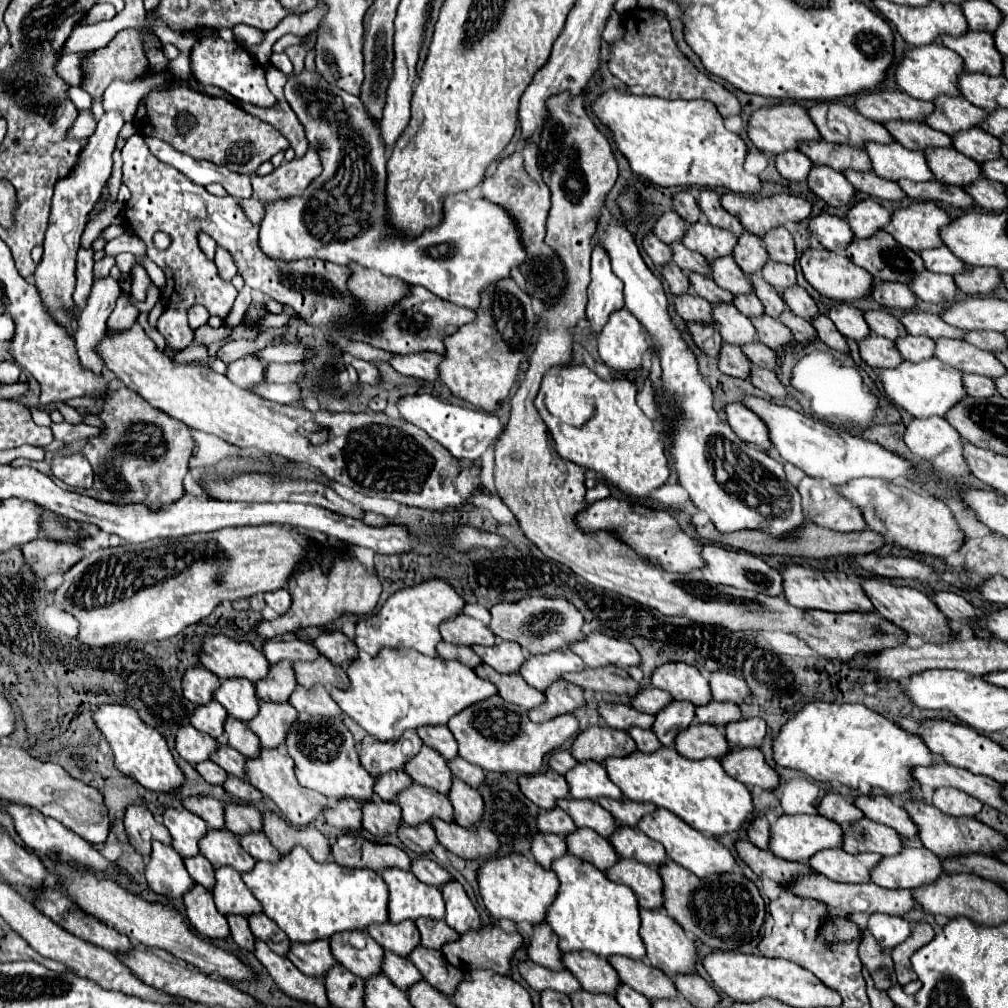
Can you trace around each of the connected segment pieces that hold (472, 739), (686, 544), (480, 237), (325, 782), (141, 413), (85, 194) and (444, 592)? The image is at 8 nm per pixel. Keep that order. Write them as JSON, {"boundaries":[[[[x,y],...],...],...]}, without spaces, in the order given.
{"boundaries":[[[[499,694],[489,696],[473,706],[467,706],[455,714],[447,728],[459,744],[459,756],[491,772],[517,772],[517,774],[537,774],[543,756],[559,748],[565,740],[579,732],[579,722],[571,714],[561,714],[547,722],[531,722],[521,706],[505,702]]],[[[619,498],[597,500],[577,516],[577,524],[585,532],[593,530],[617,532],[621,536],[621,542],[629,544],[633,550],[637,550],[637,554],[649,558],[651,562],[657,562],[661,568],[667,568],[671,572],[699,572],[701,566],[705,566],[705,560],[701,556],[701,544],[689,538],[669,512],[649,508],[641,502],[627,502]]],[[[309,76],[299,78],[299,92],[291,100],[287,98],[287,102],[291,102],[291,106],[295,108],[295,114],[305,128],[309,146],[317,148],[323,172],[307,186],[301,196],[281,198],[265,204],[265,216],[261,220],[259,232],[259,246],[265,254],[281,260],[321,258],[341,266],[349,266],[353,262],[369,270],[379,270],[385,276],[395,276],[407,284],[423,286],[435,296],[471,310],[479,306],[479,290],[493,284],[495,280],[507,278],[511,268],[525,262],[527,254],[519,244],[517,226],[505,214],[505,210],[483,198],[473,200],[463,192],[447,194],[443,198],[443,218],[439,226],[425,230],[413,240],[397,234],[397,230],[389,224],[387,214],[387,148],[381,140],[381,124],[375,118],[369,118],[363,102],[357,96],[351,96],[345,90],[337,90],[327,82],[323,82],[323,90],[319,92],[315,80],[309,80]]],[[[301,716],[289,728],[285,748],[287,754],[295,760],[295,776],[301,786],[321,792],[331,800],[343,796],[357,798],[359,802],[373,798],[375,778],[361,766],[357,744],[343,720],[325,716]]],[[[121,388],[111,392],[105,398],[103,410],[99,414],[103,428],[101,434],[105,436],[93,436],[89,440],[81,442],[71,442],[65,446],[65,450],[81,452],[93,466],[93,472],[97,472],[97,498],[99,500],[121,500],[121,504],[129,502],[145,502],[147,506],[169,506],[169,502],[177,502],[185,494],[183,490],[183,478],[189,470],[189,458],[193,454],[193,438],[189,426],[183,422],[171,418],[169,414],[153,408],[149,402],[145,402],[139,394],[133,390]]],[[[111,110],[105,112],[103,118],[97,124],[95,134],[89,138],[89,146],[81,152],[81,166],[77,166],[77,174],[73,178],[63,178],[55,186],[53,194],[53,210],[49,218],[49,228],[45,234],[45,252],[41,262],[37,264],[35,270],[35,286],[47,306],[47,310],[61,322],[69,332],[73,332],[73,310],[63,310],[65,306],[73,308],[71,294],[75,290],[75,254],[79,250],[79,240],[83,234],[83,228],[87,224],[89,212],[97,204],[103,184],[111,176],[111,166],[113,166],[113,150],[115,150],[115,140],[119,136],[119,130],[123,128],[125,120],[121,112]]],[[[427,580],[405,590],[391,594],[377,614],[369,614],[359,620],[355,626],[355,644],[359,650],[365,650],[371,656],[377,656],[381,646],[389,648],[413,648],[425,656],[437,656],[435,646],[441,642],[437,624],[445,618],[453,618],[463,612],[465,602],[457,592],[443,580]]]]}

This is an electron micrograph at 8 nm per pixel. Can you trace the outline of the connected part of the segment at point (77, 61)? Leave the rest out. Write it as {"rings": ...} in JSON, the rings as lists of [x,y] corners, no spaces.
{"rings":[[[79,52],[79,54],[65,54],[61,58],[61,62],[57,62],[57,72],[61,74],[61,78],[65,78],[65,82],[69,84],[81,84],[85,78],[83,72],[83,60],[93,54],[93,52]]]}

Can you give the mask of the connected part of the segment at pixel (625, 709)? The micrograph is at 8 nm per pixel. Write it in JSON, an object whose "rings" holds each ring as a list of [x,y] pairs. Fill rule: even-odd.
{"rings":[[[599,702],[597,712],[611,728],[619,728],[619,730],[627,730],[629,726],[641,726],[641,728],[649,730],[653,724],[653,718],[655,718],[653,714],[639,712],[631,706],[609,704],[609,702]]]}

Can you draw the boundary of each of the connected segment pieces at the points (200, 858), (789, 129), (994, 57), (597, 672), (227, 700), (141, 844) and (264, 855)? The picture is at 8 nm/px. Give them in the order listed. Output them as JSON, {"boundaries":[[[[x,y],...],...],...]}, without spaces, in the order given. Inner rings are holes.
{"boundaries":[[[[197,854],[197,856],[191,856],[191,858],[183,858],[185,862],[185,868],[187,872],[191,874],[191,878],[205,886],[207,890],[213,890],[213,878],[215,878],[215,868],[211,866],[211,862],[203,856],[203,854]]],[[[793,102],[793,104],[775,104],[775,106],[769,106],[769,108],[757,108],[749,116],[747,136],[753,142],[753,146],[757,146],[763,152],[769,150],[773,154],[797,148],[799,140],[819,140],[821,138],[817,128],[813,126],[811,118],[807,116],[805,108],[799,106],[797,102]]],[[[967,30],[963,36],[941,36],[941,44],[955,50],[965,64],[967,72],[983,72],[989,76],[1001,74],[1003,56],[993,44],[993,34]]],[[[601,666],[601,668],[587,668],[583,672],[573,672],[573,674],[563,674],[567,682],[573,682],[581,686],[583,690],[593,690],[593,692],[611,692],[611,694],[633,694],[639,690],[639,686],[623,678],[619,674],[627,674],[623,668],[617,666]]],[[[225,678],[221,686],[213,692],[213,698],[227,710],[227,714],[249,722],[257,714],[257,694],[253,684],[245,678]]],[[[131,804],[125,810],[125,822],[123,824],[125,824],[125,832],[129,836],[131,846],[135,846],[137,852],[143,856],[151,854],[151,843],[155,840],[159,840],[163,844],[171,844],[169,832],[141,804]]],[[[243,834],[241,836],[241,846],[243,850],[247,850],[255,860],[267,860],[267,862],[277,862],[281,858],[281,854],[277,854],[277,848],[269,842],[269,838],[265,834]]]]}

